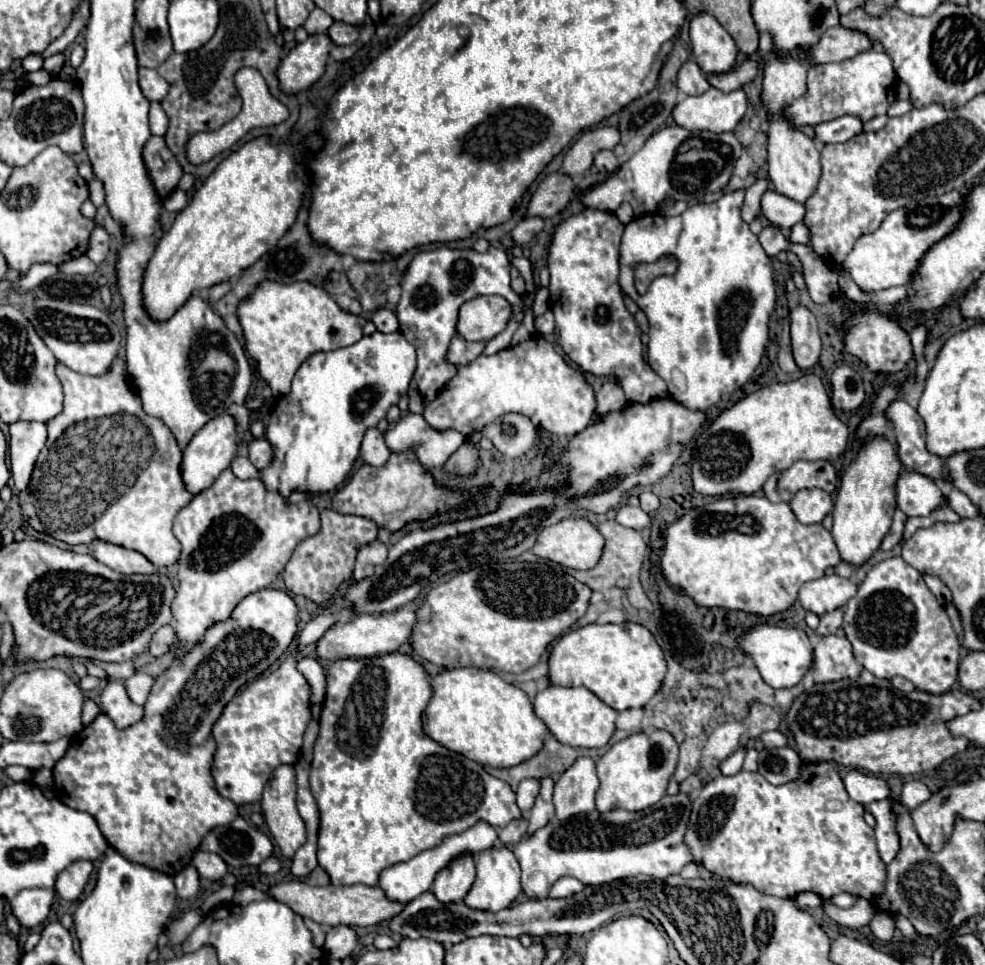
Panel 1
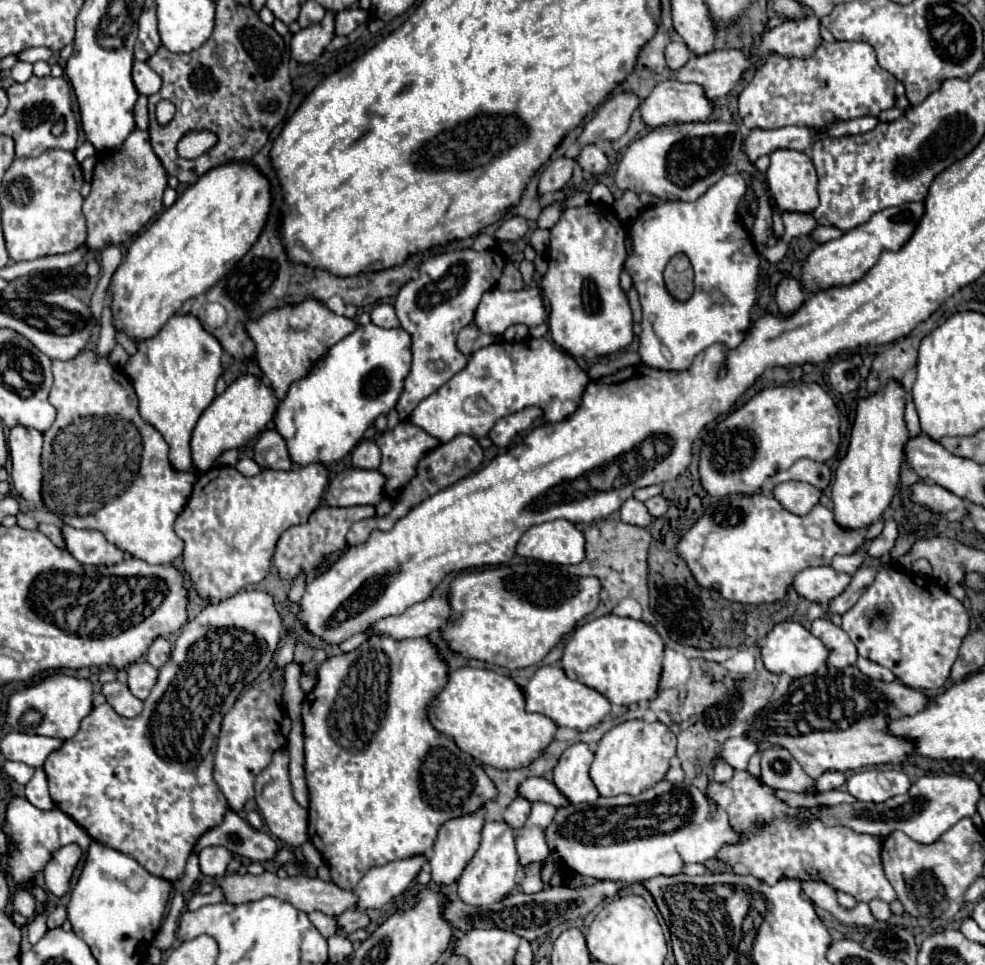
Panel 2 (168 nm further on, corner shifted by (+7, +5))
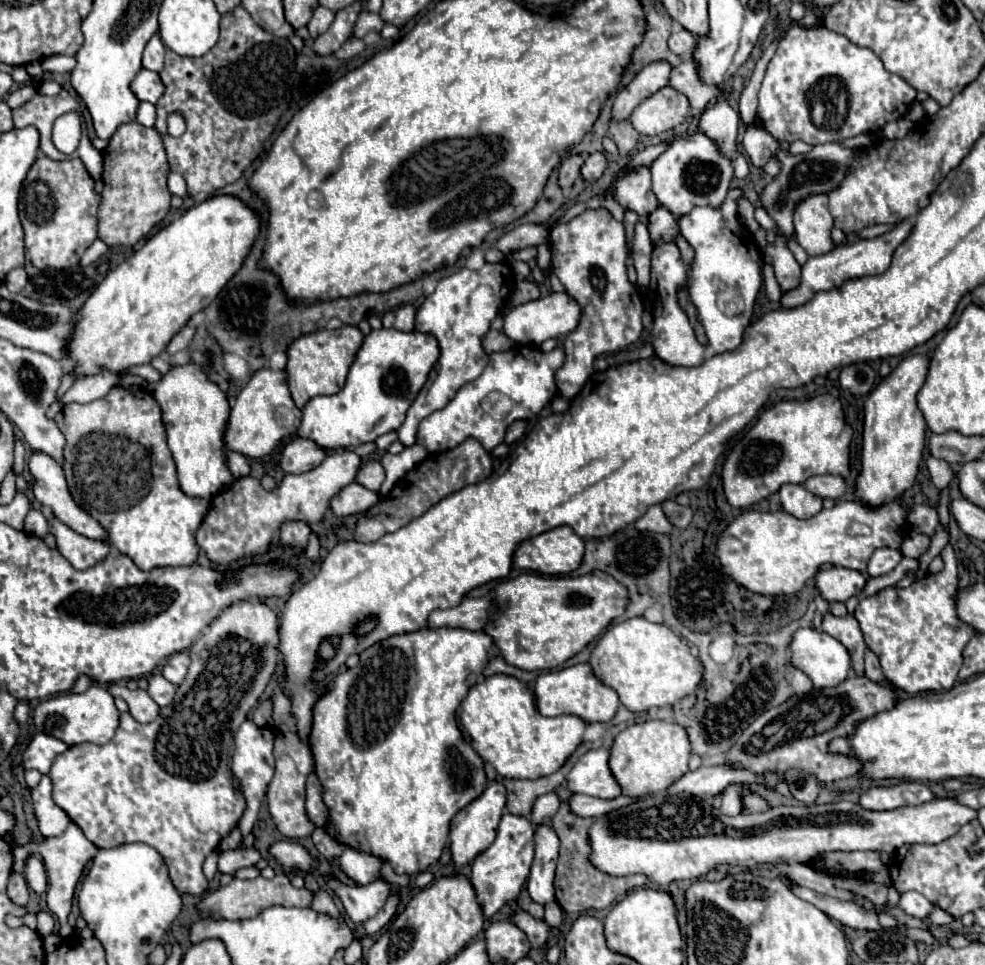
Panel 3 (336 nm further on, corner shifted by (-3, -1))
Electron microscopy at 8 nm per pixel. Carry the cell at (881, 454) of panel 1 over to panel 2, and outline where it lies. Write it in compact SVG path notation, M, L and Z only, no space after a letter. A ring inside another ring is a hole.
M888 382L882 394L866 396L858 402L850 446L840 460L832 482L832 512L840 528L868 528L882 518L900 480L904 442L908 438L910 434L904 422L904 388L900 384Z

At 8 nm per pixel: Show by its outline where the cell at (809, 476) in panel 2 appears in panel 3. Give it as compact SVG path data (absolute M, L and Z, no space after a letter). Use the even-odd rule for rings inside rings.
M824 474L824 476L812 476L810 480L806 480L804 488L810 490L810 492L814 492L820 498L838 500L844 494L844 490L846 490L846 482L840 476Z

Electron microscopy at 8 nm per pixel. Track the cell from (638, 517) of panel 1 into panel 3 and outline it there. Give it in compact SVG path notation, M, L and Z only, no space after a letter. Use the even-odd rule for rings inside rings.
M650 506L648 512L636 520L636 528L638 530L648 530L648 532L664 532L668 534L672 530L672 524L668 522L668 518L664 516L660 506Z

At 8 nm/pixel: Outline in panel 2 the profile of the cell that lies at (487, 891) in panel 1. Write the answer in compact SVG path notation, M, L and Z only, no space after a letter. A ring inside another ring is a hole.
M486 822L482 828L480 848L476 850L470 864L464 868L462 876L458 878L458 896L464 904L472 906L486 906L492 902L500 902L500 898L506 898L510 890L516 886L516 872L518 872L518 854L514 848L512 828L506 822Z

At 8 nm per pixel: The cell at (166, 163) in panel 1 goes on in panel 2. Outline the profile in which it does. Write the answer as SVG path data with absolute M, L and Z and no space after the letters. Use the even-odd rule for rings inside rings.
M134 130L118 152L104 150L96 154L92 192L84 200L84 216L88 222L86 248L100 252L104 246L128 242L136 236L162 208L162 194L168 186L168 174L150 146L146 130Z

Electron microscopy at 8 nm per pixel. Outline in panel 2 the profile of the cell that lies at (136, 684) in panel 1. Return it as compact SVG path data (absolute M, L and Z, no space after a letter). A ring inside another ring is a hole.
M134 662L134 664L130 664L126 668L126 672L128 672L128 682L126 684L128 684L130 692L136 698L144 700L150 694L152 686L156 684L158 670L152 664L148 664L148 662Z

